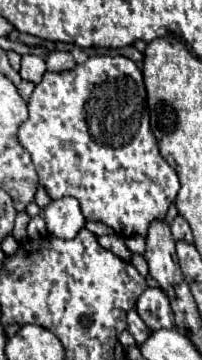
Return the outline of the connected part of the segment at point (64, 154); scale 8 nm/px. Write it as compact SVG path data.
M91 56L85 64L79 64L73 70L45 72L43 80L35 86L35 90L33 90L33 94L29 98L29 118L19 126L19 142L29 152L31 160L35 164L35 170L39 174L39 186L43 186L47 190L51 200L59 200L59 198L65 198L65 196L77 198L79 204L81 204L81 212L83 212L83 216L87 220L107 224L121 238L145 236L145 230L149 230L149 222L153 222L153 218L165 218L169 206L175 202L177 192L181 188L177 172L159 154L157 140L155 140L155 136L153 136L153 132L149 128L149 114L147 114L147 108L145 108L143 76L141 76L137 64L133 60L129 60L129 58L123 58L123 56Z

